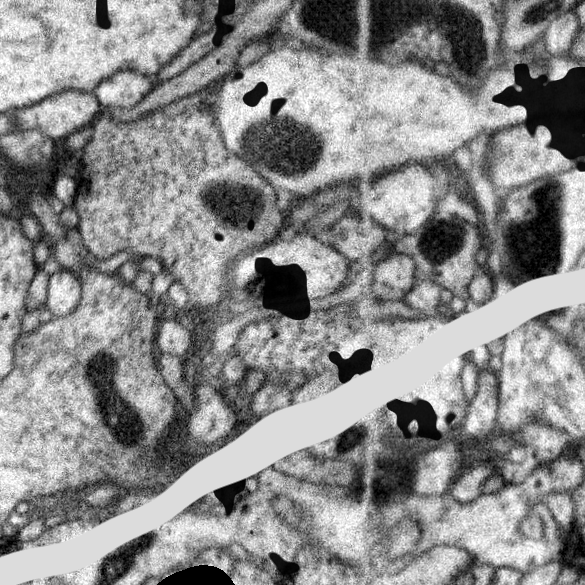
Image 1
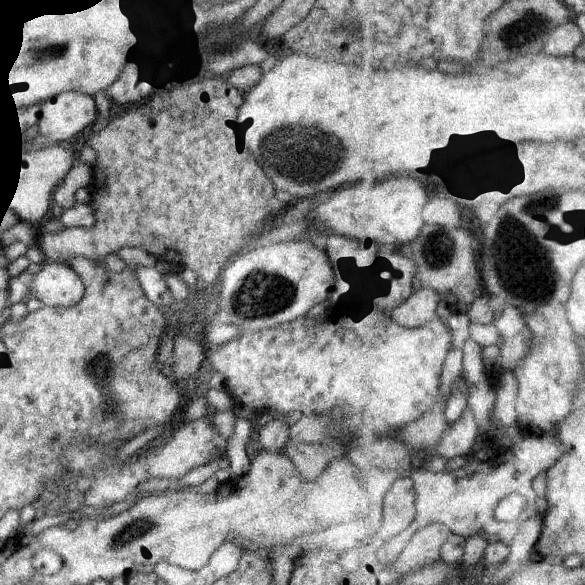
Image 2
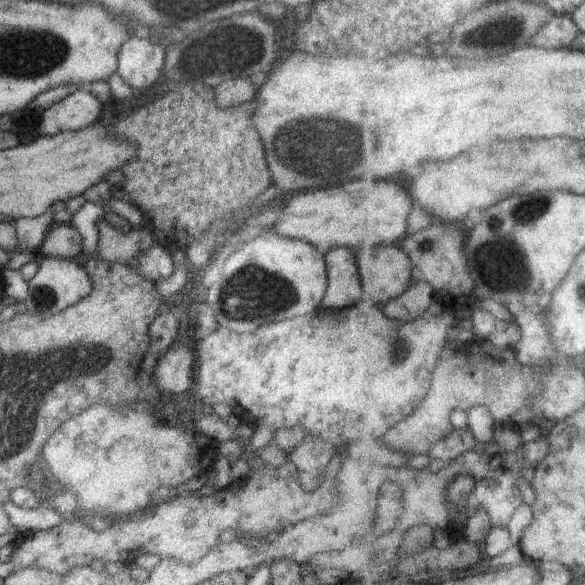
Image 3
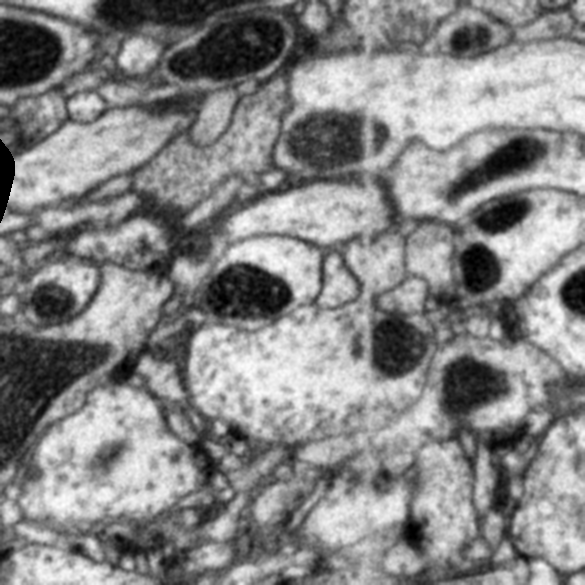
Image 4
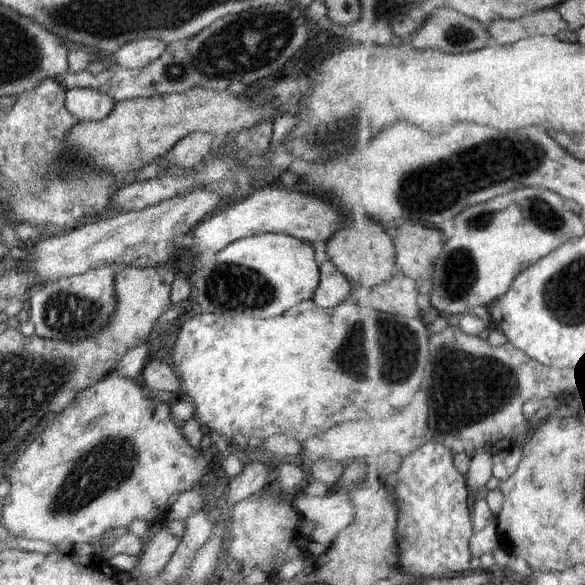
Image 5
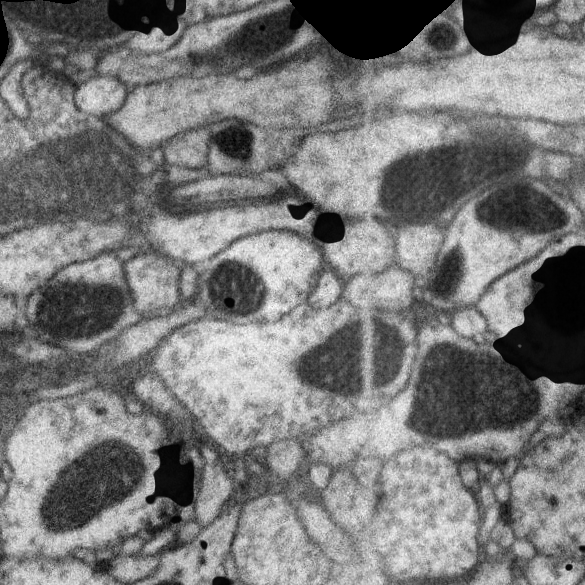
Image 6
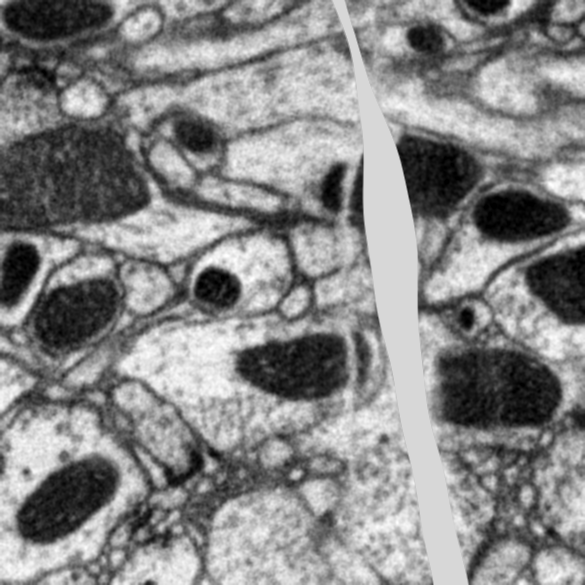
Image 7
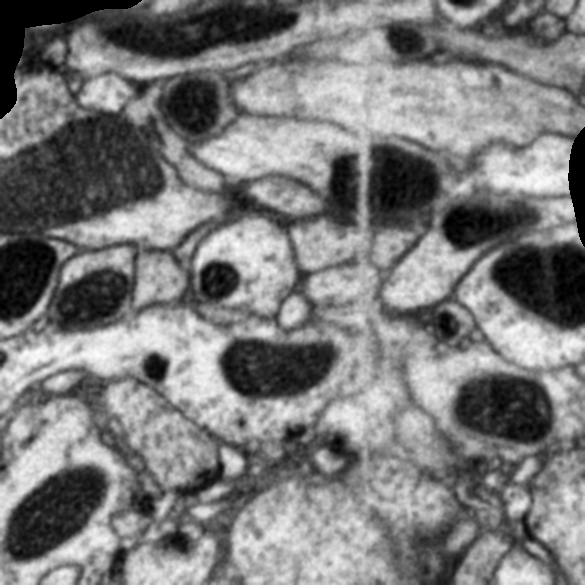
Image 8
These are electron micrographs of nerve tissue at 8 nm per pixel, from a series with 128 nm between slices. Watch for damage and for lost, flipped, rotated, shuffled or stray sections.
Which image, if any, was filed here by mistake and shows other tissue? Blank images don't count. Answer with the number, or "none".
none

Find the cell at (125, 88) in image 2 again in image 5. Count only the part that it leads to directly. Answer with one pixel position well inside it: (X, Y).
(138, 54)

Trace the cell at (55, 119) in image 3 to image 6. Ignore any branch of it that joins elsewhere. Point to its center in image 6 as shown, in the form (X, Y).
(104, 95)

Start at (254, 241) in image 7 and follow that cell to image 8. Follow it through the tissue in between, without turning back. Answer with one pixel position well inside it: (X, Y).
(252, 264)

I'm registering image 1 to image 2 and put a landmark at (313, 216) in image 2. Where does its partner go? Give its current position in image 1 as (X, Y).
(310, 210)

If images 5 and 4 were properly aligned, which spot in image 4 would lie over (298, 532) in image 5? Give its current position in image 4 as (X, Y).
(295, 541)

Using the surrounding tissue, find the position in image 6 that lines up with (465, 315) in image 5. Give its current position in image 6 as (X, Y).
(468, 314)

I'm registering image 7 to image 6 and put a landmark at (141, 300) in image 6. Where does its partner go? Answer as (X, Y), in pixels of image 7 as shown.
(130, 305)

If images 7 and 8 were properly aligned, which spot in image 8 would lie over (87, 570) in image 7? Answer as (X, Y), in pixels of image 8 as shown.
(93, 567)

